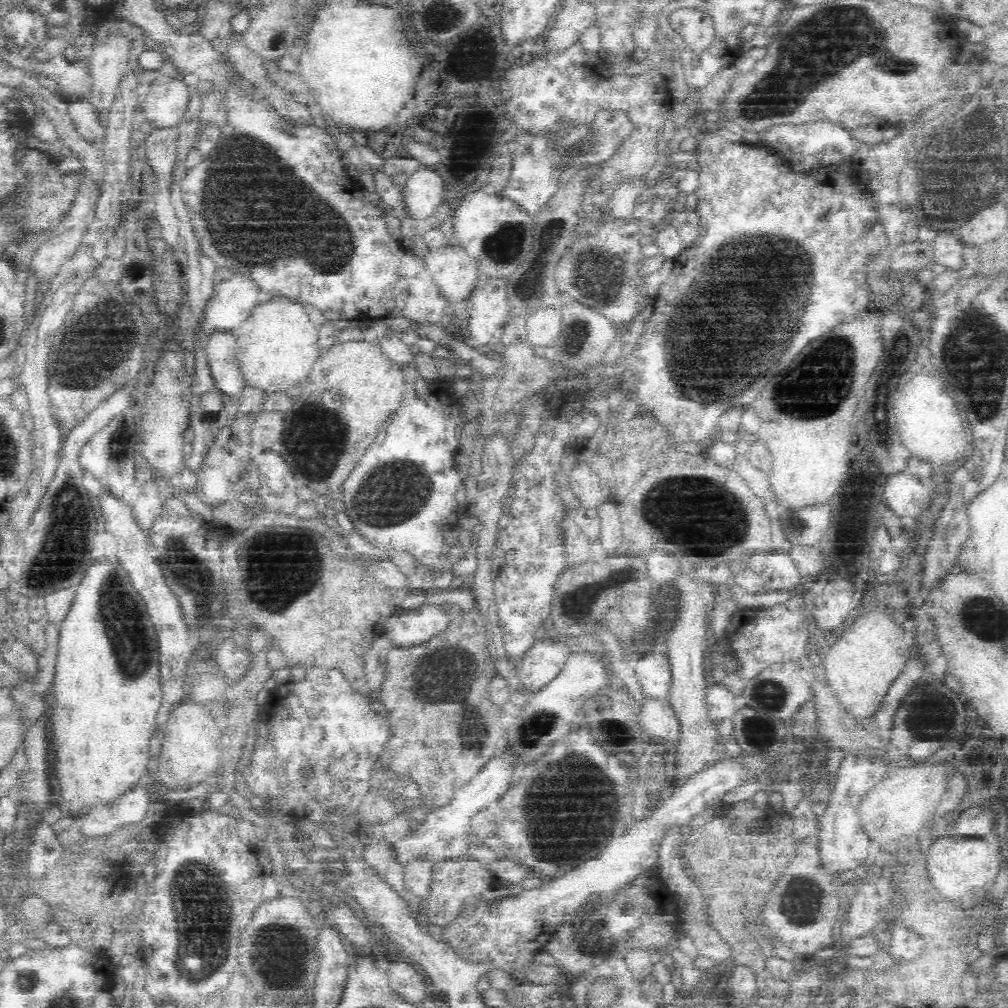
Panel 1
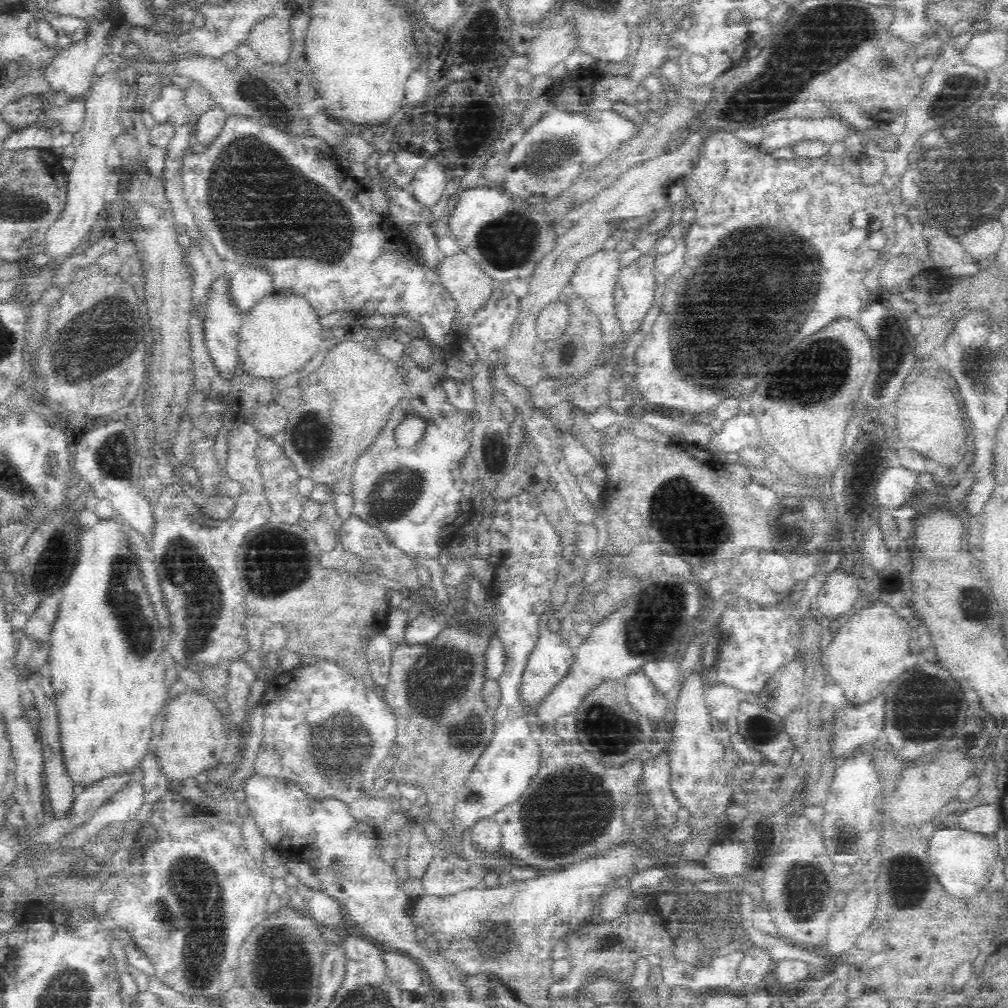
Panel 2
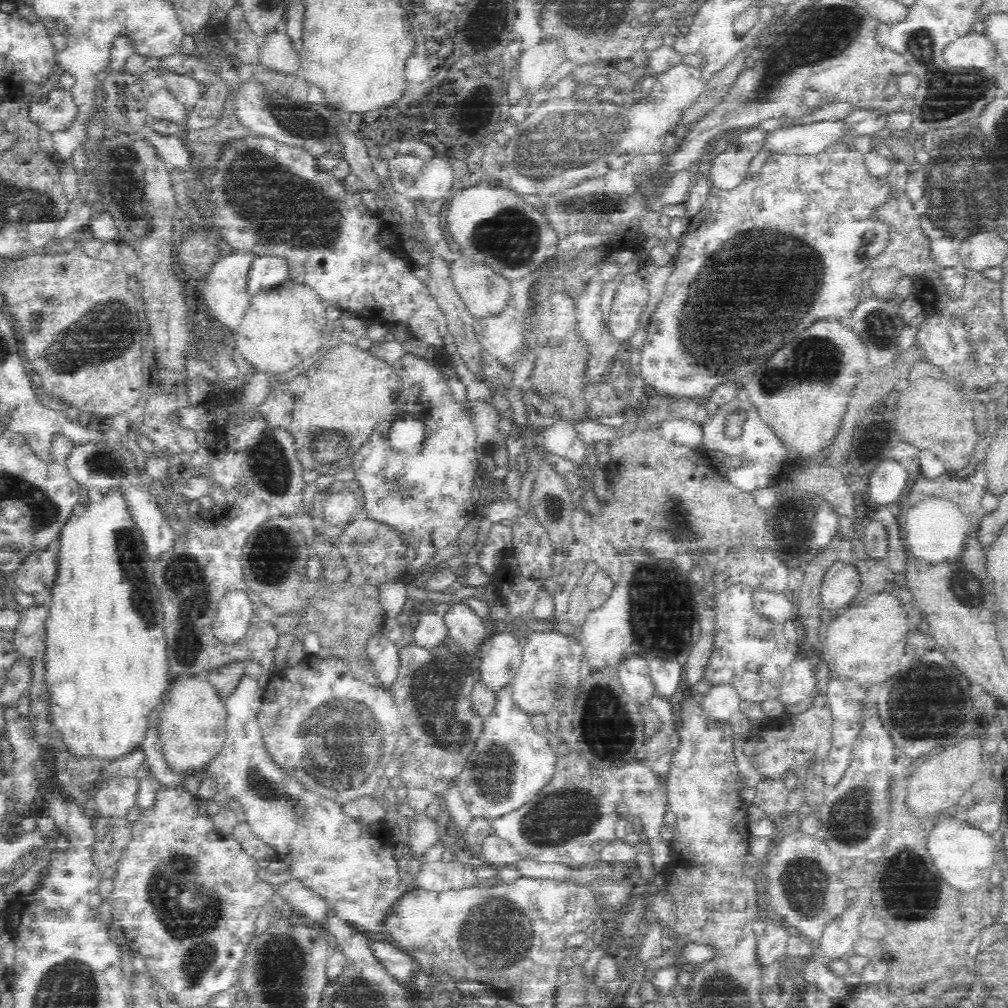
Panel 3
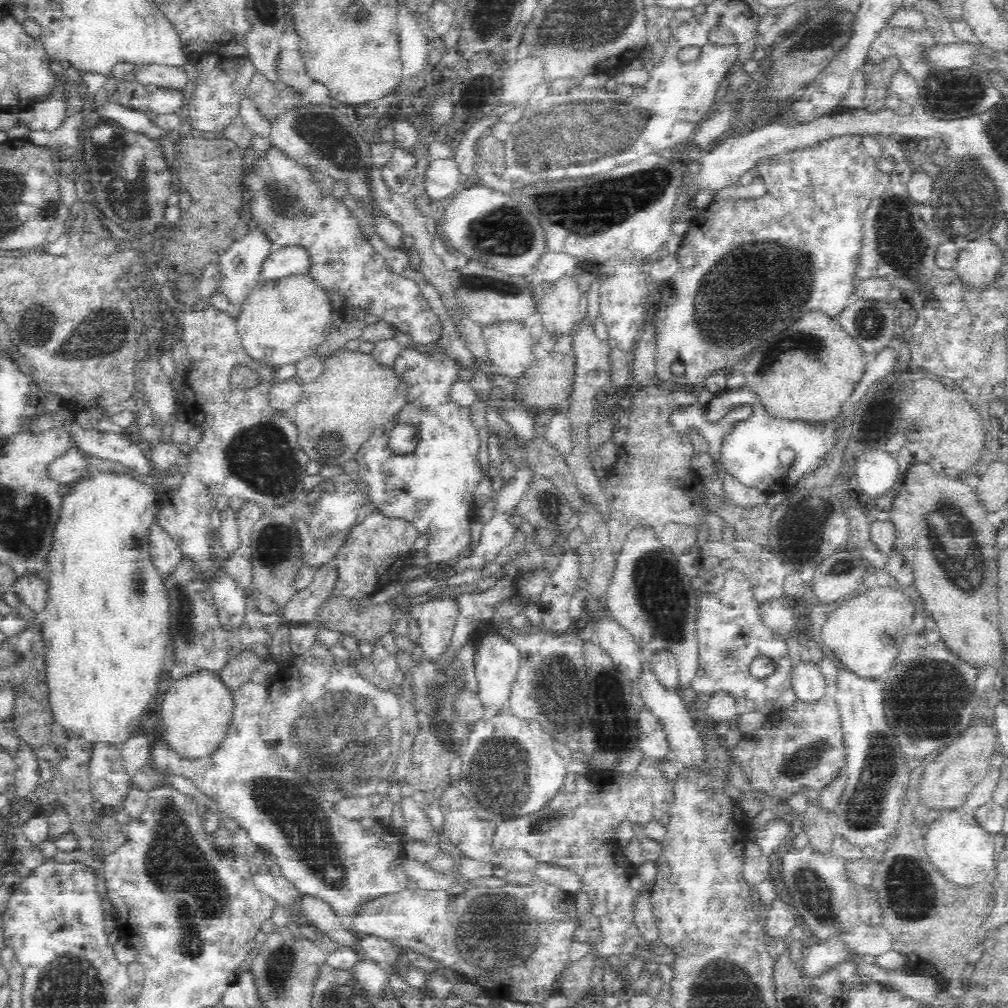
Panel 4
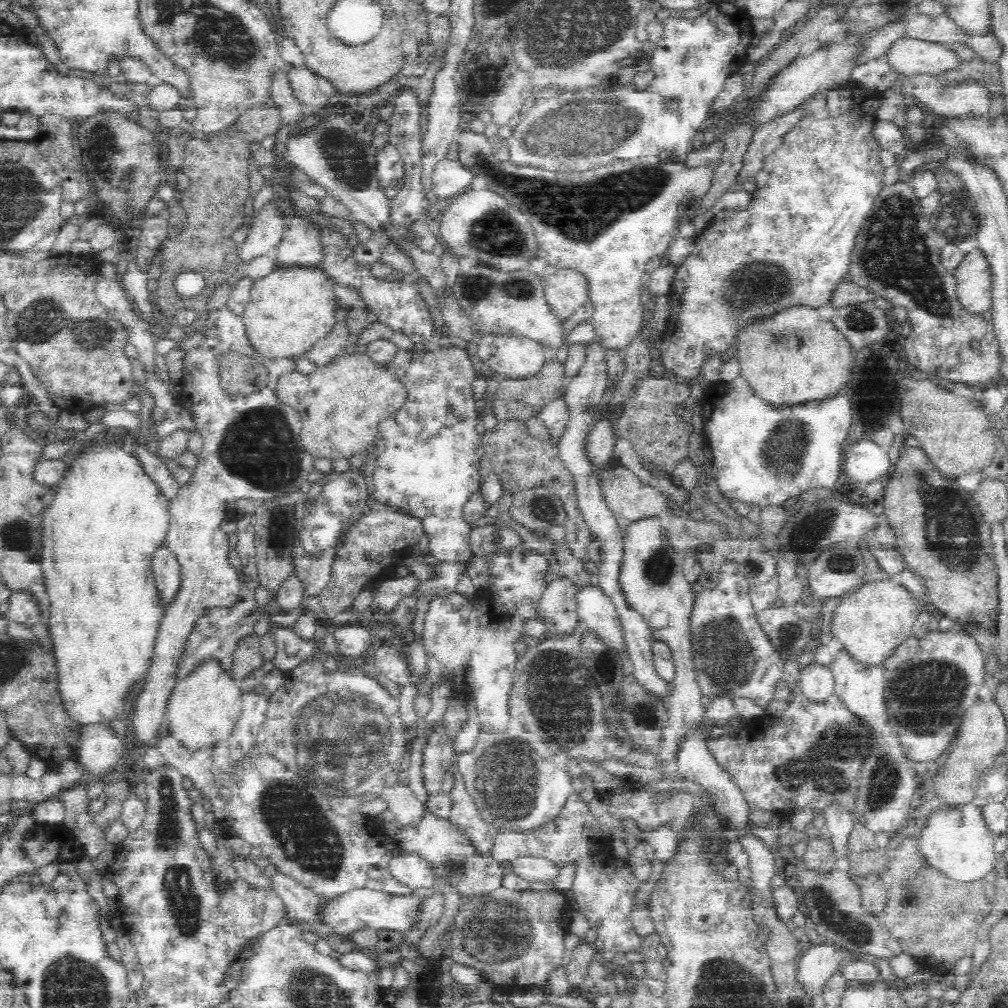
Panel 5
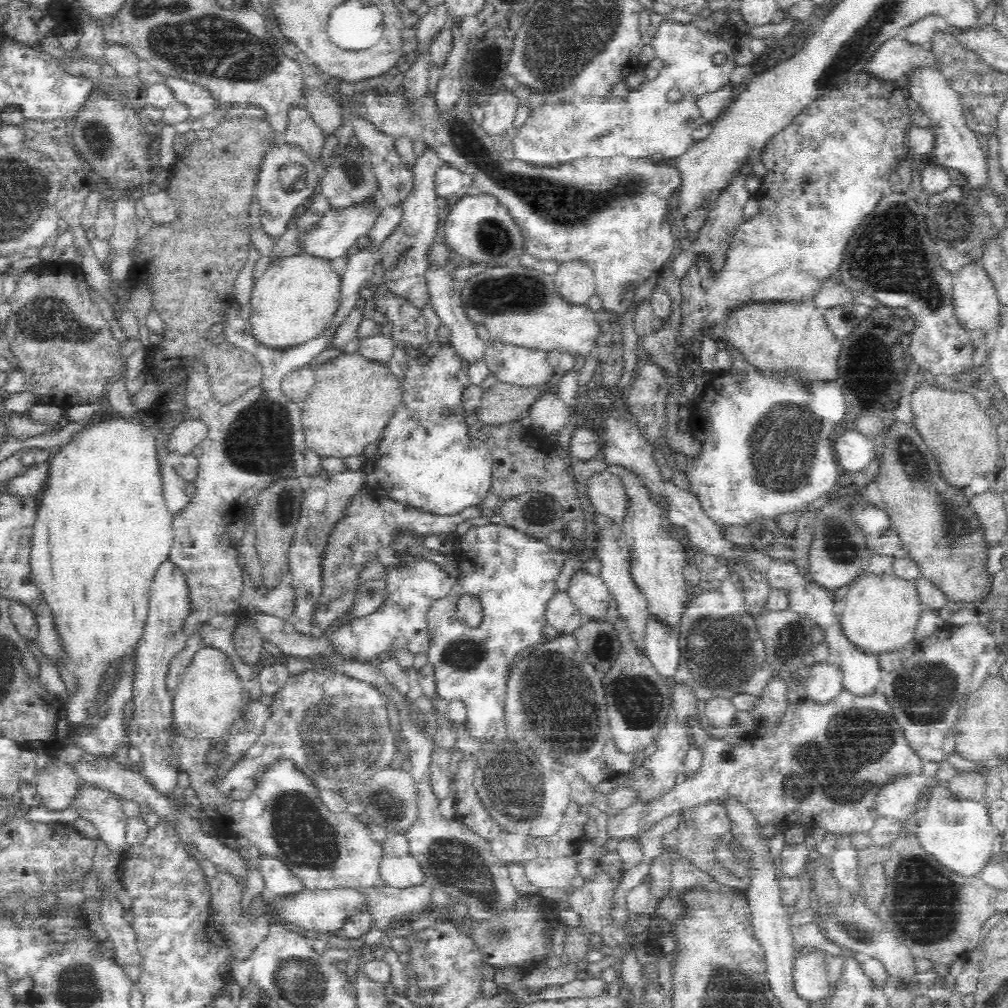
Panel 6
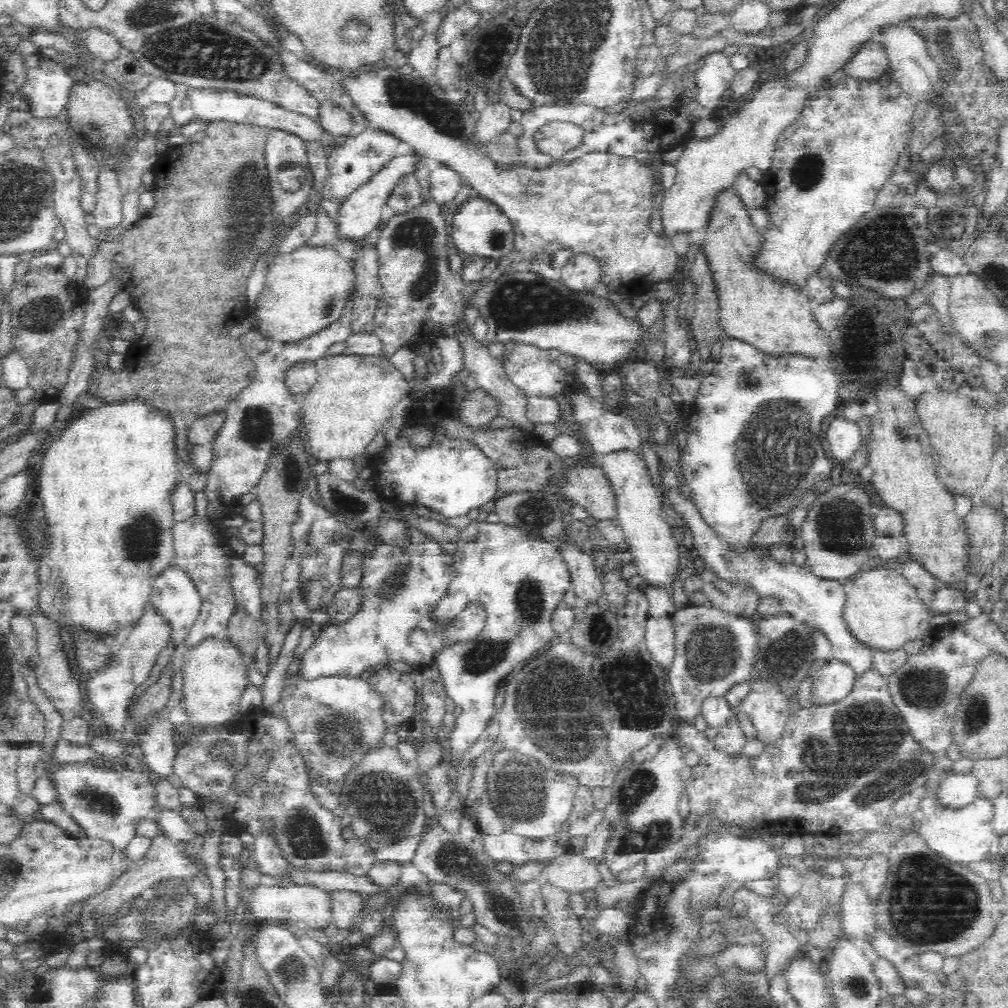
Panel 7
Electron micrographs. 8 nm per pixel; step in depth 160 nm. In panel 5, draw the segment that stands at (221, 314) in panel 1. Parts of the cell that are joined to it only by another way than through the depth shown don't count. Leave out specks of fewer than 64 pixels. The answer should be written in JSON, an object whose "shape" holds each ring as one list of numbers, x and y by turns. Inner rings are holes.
{"shape":[[294,219,276,249,274,269,316,267,322,260,320,233,306,220]]}

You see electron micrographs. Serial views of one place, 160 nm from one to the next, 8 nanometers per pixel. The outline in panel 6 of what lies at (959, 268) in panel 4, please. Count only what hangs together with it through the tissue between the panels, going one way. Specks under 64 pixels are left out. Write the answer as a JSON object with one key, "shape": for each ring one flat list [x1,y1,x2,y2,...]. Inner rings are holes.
{"shape":[[971,261,953,274,952,304,954,314,965,329,984,329,992,335,999,319,999,302,995,286,981,266]]}

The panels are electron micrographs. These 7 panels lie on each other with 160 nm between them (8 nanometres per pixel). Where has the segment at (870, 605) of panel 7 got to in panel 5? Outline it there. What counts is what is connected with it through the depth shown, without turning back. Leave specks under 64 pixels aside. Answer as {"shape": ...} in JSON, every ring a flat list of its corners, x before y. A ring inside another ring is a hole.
{"shape":[[893,578,868,582,840,599,824,635,839,640,845,653,866,668,881,666,894,648,913,635,912,627,922,610,921,603]]}

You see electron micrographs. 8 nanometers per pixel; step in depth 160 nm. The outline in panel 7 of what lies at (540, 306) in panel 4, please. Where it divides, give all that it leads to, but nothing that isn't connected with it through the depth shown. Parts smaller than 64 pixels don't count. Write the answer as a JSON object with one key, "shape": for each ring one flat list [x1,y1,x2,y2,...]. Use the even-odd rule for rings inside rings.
{"shape":[[576,254,562,268,560,282,574,292,590,292,600,282,600,265,589,254]]}

